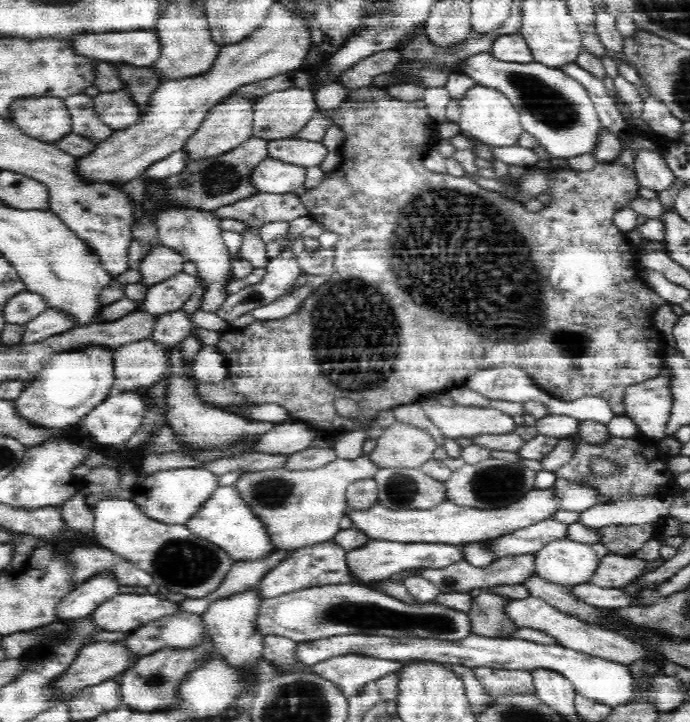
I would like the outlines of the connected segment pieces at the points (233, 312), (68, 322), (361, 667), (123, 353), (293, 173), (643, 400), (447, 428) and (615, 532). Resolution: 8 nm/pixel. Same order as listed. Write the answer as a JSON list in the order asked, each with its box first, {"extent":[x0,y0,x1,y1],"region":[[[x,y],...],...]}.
[{"extent":[215,215,314,324],"region":[[[309,215],[299,216],[289,220],[289,229],[284,238],[283,249],[275,256],[275,258],[269,260],[268,265],[265,267],[267,273],[265,278],[261,282],[258,282],[258,284],[246,286],[246,288],[239,290],[236,294],[228,295],[223,302],[223,305],[220,306],[218,310],[215,310],[216,316],[230,324],[239,316],[245,315],[255,308],[274,302],[280,295],[283,295],[290,286],[294,286],[294,283],[302,273],[302,268],[299,266],[297,260],[298,257],[292,253],[292,244],[294,244],[294,240],[297,240],[300,237],[300,234],[302,234],[313,221],[314,220]]]},{"extent":[19,308,74,344],"region":[[[48,308],[34,317],[25,325],[25,331],[19,344],[32,344],[40,342],[45,338],[74,329],[74,314],[68,314],[67,311],[57,308]]]},{"extent":[311,654,410,698],"region":[[[344,654],[340,657],[322,660],[311,666],[320,677],[341,688],[346,698],[362,692],[373,681],[378,681],[389,673],[396,673],[408,666],[410,661],[384,660],[381,658]]]},{"extent":[113,338,170,391],"region":[[[152,338],[117,347],[113,355],[113,386],[121,391],[153,387],[166,378],[166,370],[170,365],[164,345]]]},{"extent":[249,158,308,194],"region":[[[266,158],[258,167],[252,169],[249,183],[259,194],[293,193],[297,188],[304,186],[307,170],[308,168],[295,163]]]},{"extent":[625,364,673,444],"region":[[[664,364],[662,370],[644,382],[626,387],[625,415],[637,426],[639,434],[651,444],[666,438],[666,426],[673,406],[672,373]]]},{"extent":[421,400,515,438],"region":[[[438,400],[421,402],[424,413],[445,438],[475,437],[480,434],[506,434],[515,428],[513,416],[494,408],[443,406]]]},{"extent":[597,521,663,556],"region":[[[663,521],[649,522],[639,525],[626,525],[626,524],[611,524],[610,526],[603,526],[597,528],[600,531],[599,543],[603,544],[610,555],[633,556],[637,550],[640,550],[648,540],[662,537]]]}]

